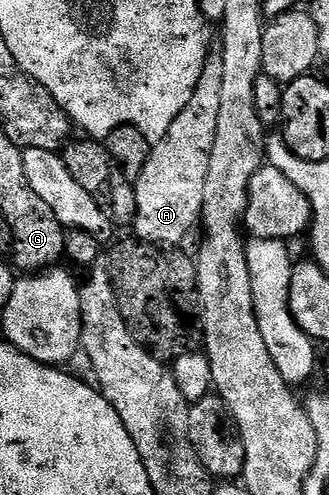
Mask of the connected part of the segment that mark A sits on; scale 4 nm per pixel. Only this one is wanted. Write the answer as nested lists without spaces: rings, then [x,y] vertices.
[[[210,52],[190,102],[175,117],[167,135],[150,148],[148,161],[135,179],[136,219],[132,228],[136,231],[136,238],[144,244],[174,246],[171,244],[179,242],[200,222],[204,184],[207,183],[215,135],[218,134],[223,76],[220,52]]]

